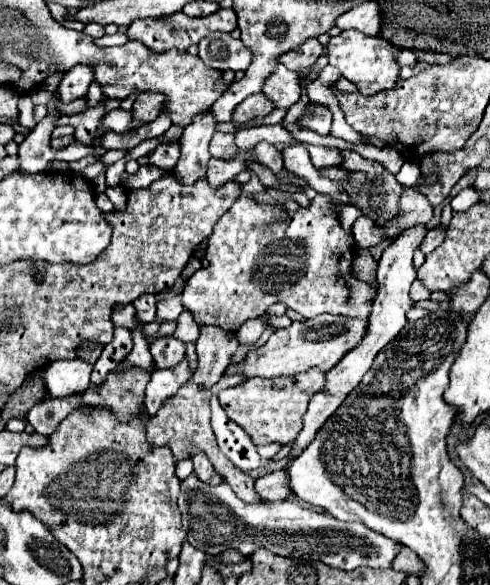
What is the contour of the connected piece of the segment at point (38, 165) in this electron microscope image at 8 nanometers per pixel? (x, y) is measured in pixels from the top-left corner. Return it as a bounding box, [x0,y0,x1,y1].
[18,92,60,174]

